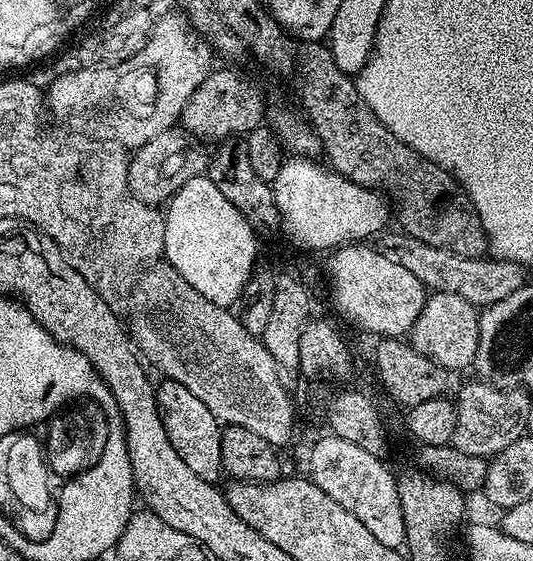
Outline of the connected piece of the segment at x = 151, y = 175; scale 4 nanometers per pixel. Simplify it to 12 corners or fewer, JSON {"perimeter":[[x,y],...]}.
{"perimeter":[[178,127],[142,141],[129,190],[163,206],[209,168],[209,152]]}

